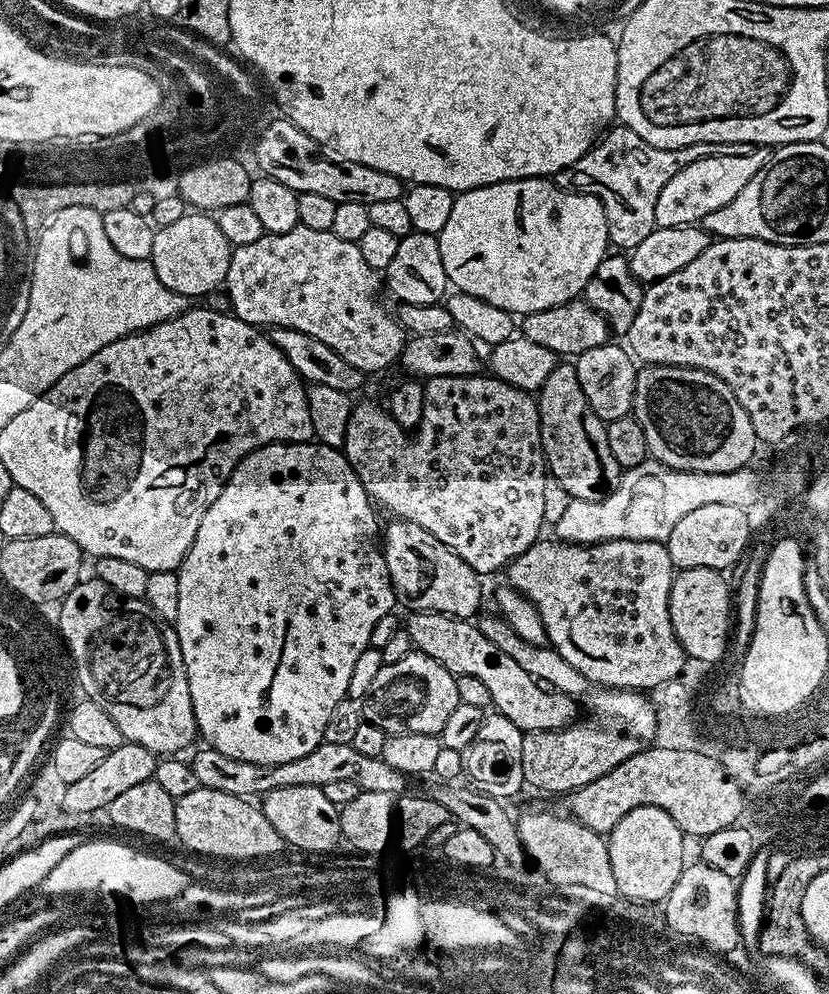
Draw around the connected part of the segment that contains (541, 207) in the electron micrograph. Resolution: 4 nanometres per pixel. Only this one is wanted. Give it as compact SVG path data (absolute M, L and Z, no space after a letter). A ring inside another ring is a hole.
M529 178L527 180L503 180L497 184L487 184L481 188L471 188L469 192L461 192L456 196L454 206L450 209L450 218L446 226L442 226L438 237L442 250L442 266L446 266L449 285L457 292L474 294L474 298L482 298L482 302L491 302L494 306L502 306L502 310L513 314L527 314L538 310L550 310L550 306L564 304L568 300L577 299L583 293L586 282L598 270L610 248L608 239L608 223L602 210L602 202L579 190L559 188L548 178Z

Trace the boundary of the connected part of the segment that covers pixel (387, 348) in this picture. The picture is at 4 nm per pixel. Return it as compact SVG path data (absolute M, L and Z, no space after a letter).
M295 228L286 234L265 234L258 238L256 242L247 243L233 247L230 258L230 270L224 279L226 289L228 288L228 300L232 303L230 307L231 315L236 316L242 322L255 324L257 326L271 326L272 328L289 328L290 330L302 330L302 334L310 334L310 338L318 338L318 342L326 342L334 354L346 358L350 366L354 366L358 371L371 374L380 372L383 368L395 365L400 359L400 352L406 343L406 333L400 321L396 319L391 311L384 309L384 304L380 301L380 288L382 292L381 273L375 272L366 261L362 259L362 250L357 242L346 242L346 238L338 238L332 231L310 230L309 228Z

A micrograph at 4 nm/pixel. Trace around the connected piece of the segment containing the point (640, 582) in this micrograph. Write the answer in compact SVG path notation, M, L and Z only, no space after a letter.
M541 538L531 544L527 550L512 561L506 569L507 583L525 596L536 607L540 621L544 623L544 634L547 643L556 650L574 669L580 671L593 685L606 688L630 688L633 690L651 690L663 684L669 684L680 676L684 668L686 653L676 637L670 614L670 594L672 582L676 579L677 569L672 563L672 554L667 543L659 540L604 540L600 544L574 544L559 538Z

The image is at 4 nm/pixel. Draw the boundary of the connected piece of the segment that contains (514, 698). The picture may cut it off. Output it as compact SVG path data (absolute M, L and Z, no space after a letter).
M417 611L408 617L406 630L412 639L413 649L434 658L434 662L446 666L446 670L450 670L455 677L479 678L490 689L492 708L499 715L510 718L510 722L514 722L514 726L518 726L521 732L553 732L567 728L577 719L577 701L573 697L558 691L541 691L537 680L522 670L505 651L498 650L471 619Z

